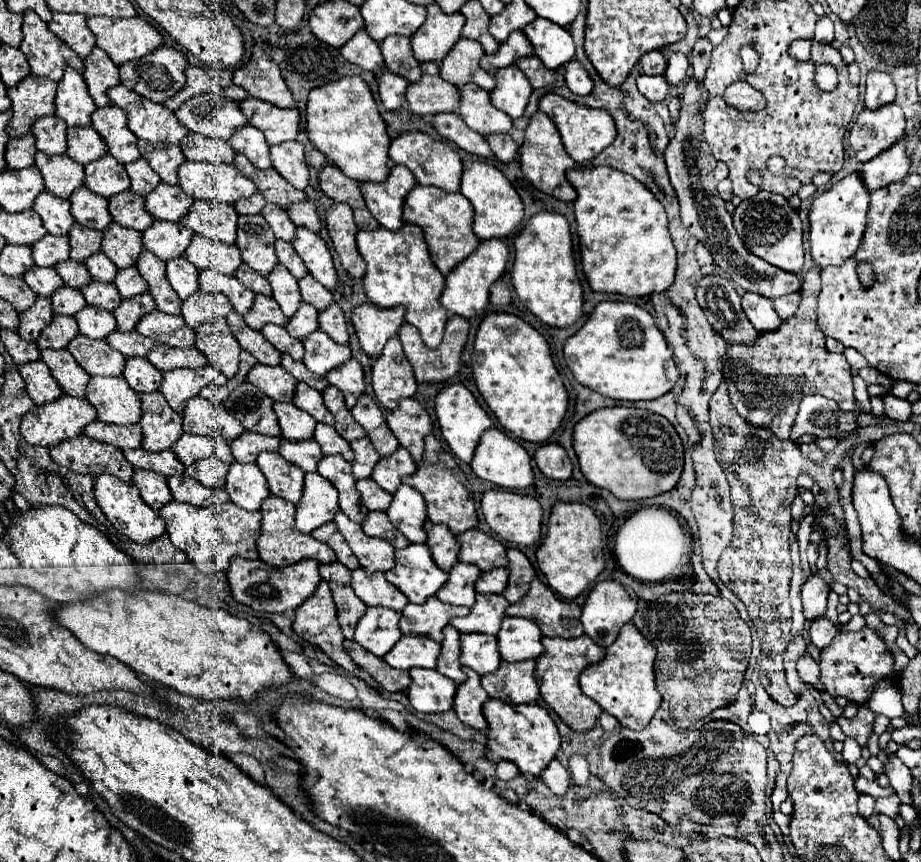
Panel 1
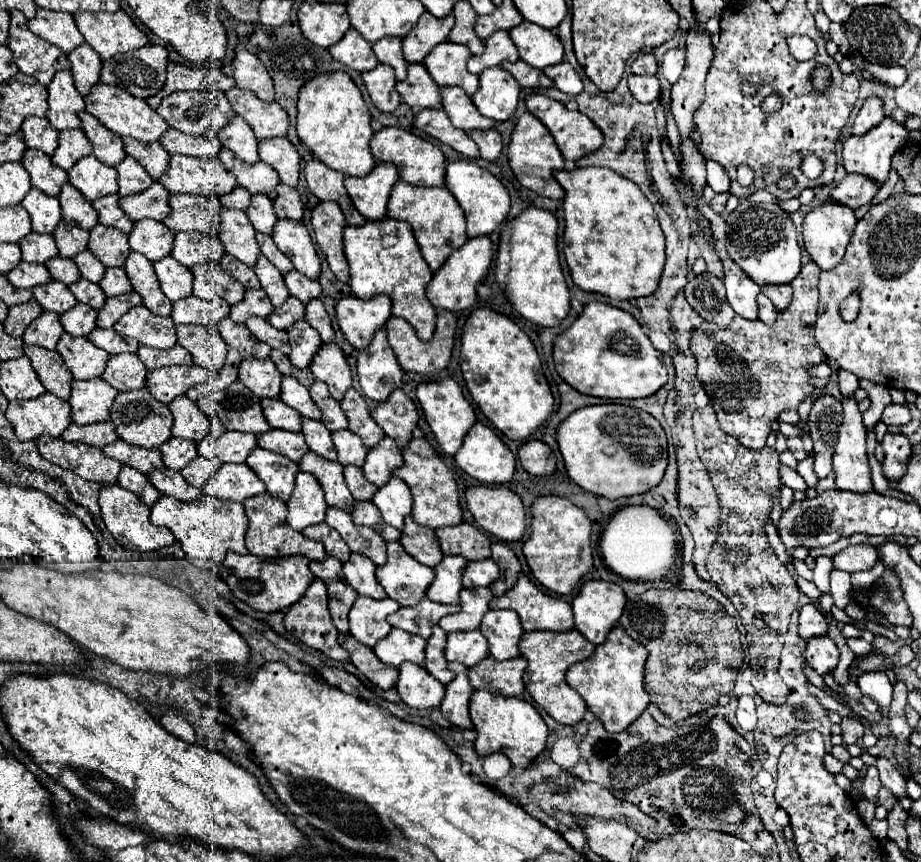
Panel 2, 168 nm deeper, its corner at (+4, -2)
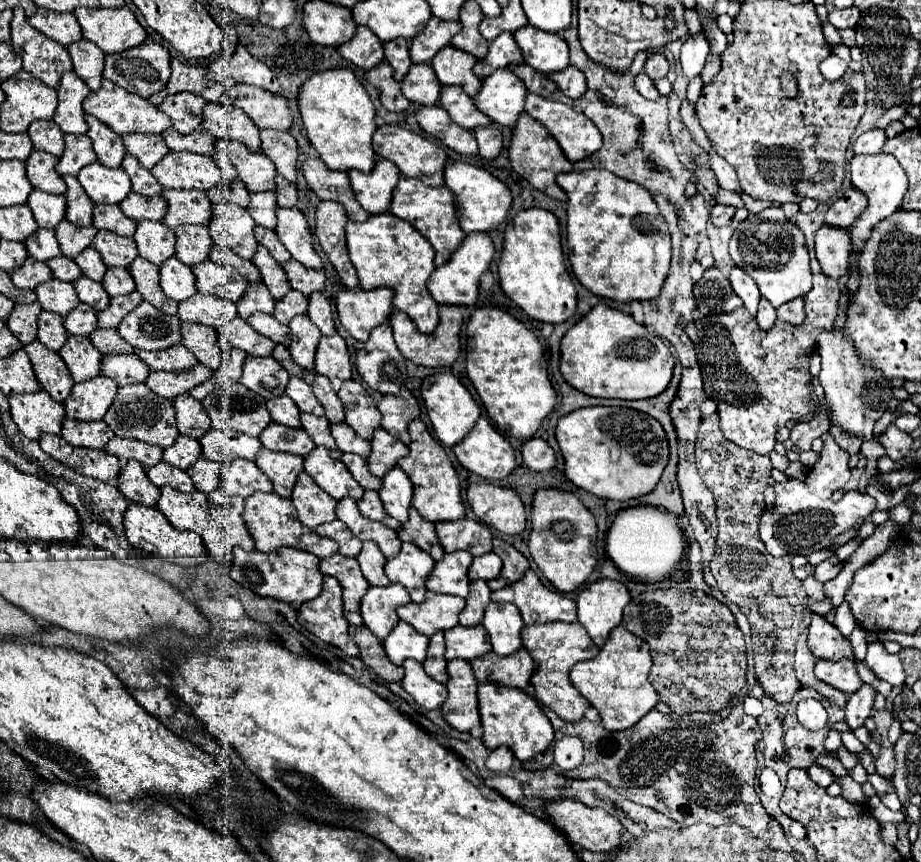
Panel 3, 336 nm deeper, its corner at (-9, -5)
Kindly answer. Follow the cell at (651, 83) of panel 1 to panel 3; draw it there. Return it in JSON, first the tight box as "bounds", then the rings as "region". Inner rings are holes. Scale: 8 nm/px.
{"bounds":[635,73,659,99],"region":[[[639,73],[639,75],[635,77],[635,87],[637,87],[637,91],[639,91],[645,99],[657,99],[657,97],[659,97],[653,81],[651,81],[645,73]]]}

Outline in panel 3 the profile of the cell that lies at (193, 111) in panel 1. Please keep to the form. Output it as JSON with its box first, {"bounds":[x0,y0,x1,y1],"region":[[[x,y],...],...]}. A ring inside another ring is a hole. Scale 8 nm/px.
{"bounds":[159,93,207,133],"region":[[[175,93],[163,99],[159,109],[171,119],[171,125],[179,133],[193,133],[201,125],[201,107],[207,101],[193,93]]]}

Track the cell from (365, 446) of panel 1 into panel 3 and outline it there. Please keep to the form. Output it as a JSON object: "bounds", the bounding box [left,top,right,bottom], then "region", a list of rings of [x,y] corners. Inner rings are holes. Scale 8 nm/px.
{"bounds":[329,423,369,457],"region":[[[331,423],[329,429],[331,429],[331,435],[333,435],[339,451],[357,453],[361,457],[369,455],[369,441],[361,439],[347,423]]]}

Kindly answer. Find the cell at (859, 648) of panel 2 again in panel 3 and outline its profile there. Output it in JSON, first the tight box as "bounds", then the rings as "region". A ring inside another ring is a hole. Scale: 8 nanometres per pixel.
{"bounds":[865,639,905,687],"region":[[[877,639],[867,645],[865,665],[883,681],[889,681],[893,687],[905,683],[905,671],[899,655],[893,655],[885,649],[885,645]]]}

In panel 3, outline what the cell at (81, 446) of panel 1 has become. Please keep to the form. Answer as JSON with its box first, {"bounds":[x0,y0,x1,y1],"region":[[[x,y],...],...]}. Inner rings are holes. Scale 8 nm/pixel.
{"bounds":[39,433,119,481],"region":[[[43,433],[39,439],[41,449],[51,455],[53,459],[61,461],[63,465],[71,467],[73,471],[99,479],[99,481],[109,481],[115,479],[119,475],[119,459],[99,451],[99,449],[83,449],[83,447],[73,447],[69,443],[65,443],[63,437],[59,435],[49,435]]]}

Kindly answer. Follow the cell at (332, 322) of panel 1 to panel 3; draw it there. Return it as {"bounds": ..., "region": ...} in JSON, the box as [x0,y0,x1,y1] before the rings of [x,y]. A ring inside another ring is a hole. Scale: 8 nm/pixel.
{"bounds":[307,291,335,335],"region":[[[319,291],[311,293],[307,299],[309,299],[307,317],[319,327],[319,331],[323,335],[333,335],[335,333],[335,321],[333,321],[333,313],[331,313],[329,301]]]}

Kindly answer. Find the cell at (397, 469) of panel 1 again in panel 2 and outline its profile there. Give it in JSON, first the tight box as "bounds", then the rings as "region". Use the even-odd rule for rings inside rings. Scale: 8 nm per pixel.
{"bounds":[362,438,404,488],"region":[[[384,438],[378,448],[370,448],[366,456],[366,464],[362,466],[362,472],[368,482],[376,484],[378,488],[388,484],[392,478],[392,472],[404,464],[402,452],[398,450],[396,442],[392,438]]]}

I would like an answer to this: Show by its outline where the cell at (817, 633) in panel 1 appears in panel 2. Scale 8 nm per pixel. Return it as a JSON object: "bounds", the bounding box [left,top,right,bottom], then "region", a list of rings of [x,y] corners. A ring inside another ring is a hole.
{"bounds":[804,636,840,674],"region":[[[814,636],[812,640],[808,640],[806,652],[804,652],[806,662],[818,674],[832,672],[836,668],[836,664],[838,664],[838,656],[840,656],[840,652],[838,652],[834,640],[826,638],[826,636]]]}

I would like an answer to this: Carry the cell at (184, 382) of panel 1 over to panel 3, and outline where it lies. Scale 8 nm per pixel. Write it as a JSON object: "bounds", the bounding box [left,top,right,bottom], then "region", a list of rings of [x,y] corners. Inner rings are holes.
{"bounds":[145,365,213,399],"region":[[[195,365],[187,371],[151,371],[145,385],[165,399],[173,399],[181,393],[189,393],[193,387],[205,383],[213,371],[205,365]]]}

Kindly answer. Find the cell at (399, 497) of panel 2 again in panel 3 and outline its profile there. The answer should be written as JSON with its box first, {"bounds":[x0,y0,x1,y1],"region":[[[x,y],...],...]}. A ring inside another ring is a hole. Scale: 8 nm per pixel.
{"bounds":[379,467,413,523],"region":[[[393,467],[383,475],[381,483],[383,485],[379,489],[379,497],[385,511],[399,523],[405,523],[407,507],[411,505],[413,497],[413,485],[409,483],[409,477],[405,471],[401,471],[401,467]]]}

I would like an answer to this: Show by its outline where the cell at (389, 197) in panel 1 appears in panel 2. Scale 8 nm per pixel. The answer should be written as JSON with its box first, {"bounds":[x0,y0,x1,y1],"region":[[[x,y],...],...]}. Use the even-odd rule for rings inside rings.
{"bounds":[344,164,400,220],"region":[[[378,164],[364,178],[346,178],[344,186],[366,220],[382,220],[388,212],[388,200],[394,184],[400,180],[394,164]]]}

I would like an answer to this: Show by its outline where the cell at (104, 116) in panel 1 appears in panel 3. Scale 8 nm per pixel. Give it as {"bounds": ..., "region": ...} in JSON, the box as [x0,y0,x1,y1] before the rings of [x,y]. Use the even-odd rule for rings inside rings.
{"bounds":[85,115,127,167],"region":[[[85,115],[85,121],[89,125],[87,135],[93,141],[93,149],[97,153],[99,163],[103,163],[105,167],[121,167],[121,159],[127,153],[121,143],[121,137],[91,115]]]}

